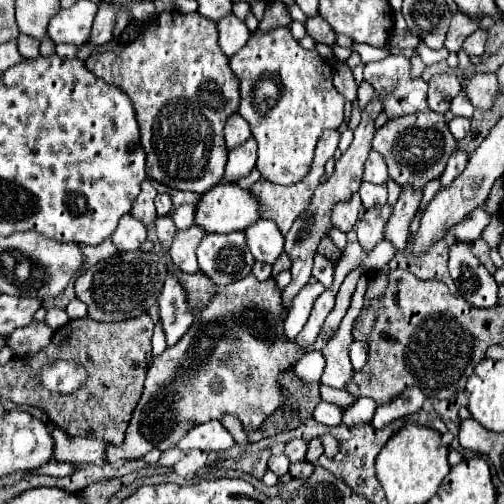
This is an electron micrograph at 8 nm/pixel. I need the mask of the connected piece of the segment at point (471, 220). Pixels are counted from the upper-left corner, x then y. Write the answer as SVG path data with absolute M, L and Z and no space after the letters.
M485 206L475 208L473 212L469 212L457 226L453 226L449 230L449 234L455 234L455 240L467 240L467 242L475 242L483 228L489 224L491 214L485 210Z

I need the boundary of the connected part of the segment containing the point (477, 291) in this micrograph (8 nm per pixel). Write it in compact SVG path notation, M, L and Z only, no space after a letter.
M455 240L449 246L449 274L457 284L459 294L477 308L493 308L497 304L497 282L493 276L485 270L485 266L479 262L479 258L473 254L471 244L455 244Z

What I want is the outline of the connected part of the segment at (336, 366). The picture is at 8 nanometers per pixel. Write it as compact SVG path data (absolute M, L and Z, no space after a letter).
M365 288L355 290L355 294L351 298L351 306L349 306L343 322L339 324L335 336L321 350L321 354L323 354L325 362L327 362L323 378L321 378L321 382L325 386L343 388L353 376L353 366L351 366L351 360L349 360L349 344L353 342L351 324L353 324L353 320L357 318L357 314L363 308L363 294L365 294Z

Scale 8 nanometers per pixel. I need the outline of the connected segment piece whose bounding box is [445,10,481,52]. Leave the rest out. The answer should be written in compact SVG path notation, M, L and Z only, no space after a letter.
M455 12L447 38L445 38L445 48L449 48L449 52L459 52L459 48L463 46L465 38L469 34L473 34L479 28L481 20L467 20L467 16L463 16L463 12Z

